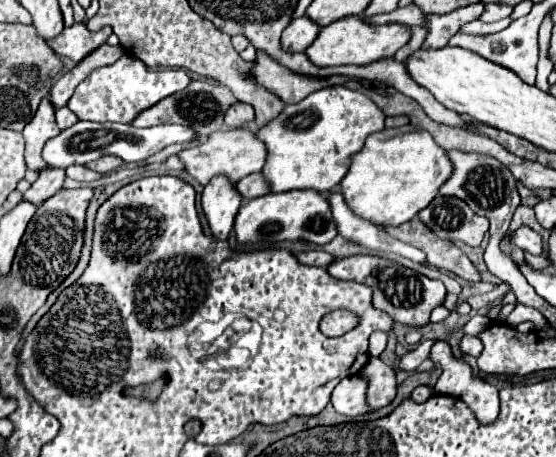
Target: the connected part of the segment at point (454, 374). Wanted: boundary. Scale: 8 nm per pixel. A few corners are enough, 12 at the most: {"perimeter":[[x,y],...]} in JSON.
{"perimeter":[[433,344],[429,358],[443,366],[437,394],[461,398],[485,424],[499,414],[497,388],[475,378]]}

